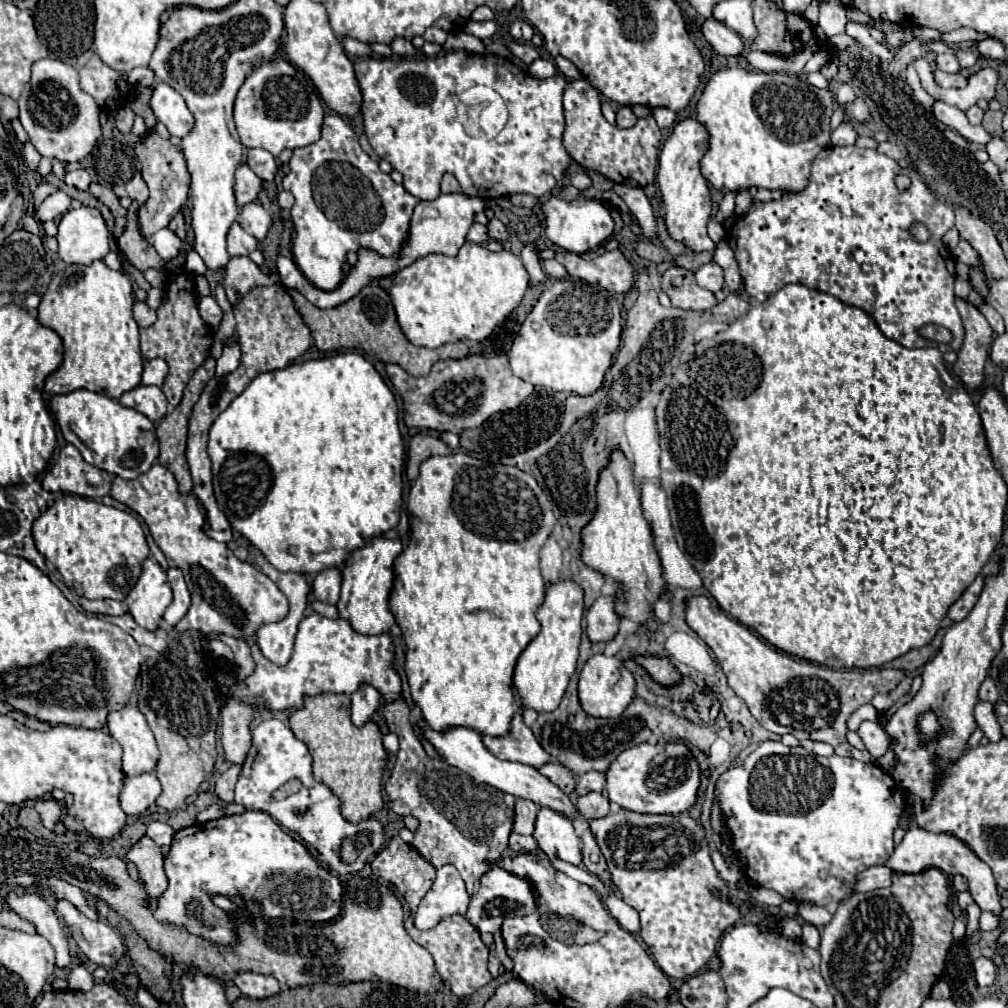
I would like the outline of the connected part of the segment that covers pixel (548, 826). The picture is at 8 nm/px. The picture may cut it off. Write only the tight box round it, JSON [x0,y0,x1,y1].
[534,807,582,865]

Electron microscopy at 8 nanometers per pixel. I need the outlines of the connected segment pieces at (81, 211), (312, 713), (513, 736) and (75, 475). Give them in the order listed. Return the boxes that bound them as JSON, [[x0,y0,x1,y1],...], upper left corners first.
[[58,207,108,265],[290,693,388,825],[482,711,550,767],[42,445,112,499]]

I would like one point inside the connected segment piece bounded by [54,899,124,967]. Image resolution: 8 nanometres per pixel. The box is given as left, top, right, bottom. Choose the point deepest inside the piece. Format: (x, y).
(97, 940)

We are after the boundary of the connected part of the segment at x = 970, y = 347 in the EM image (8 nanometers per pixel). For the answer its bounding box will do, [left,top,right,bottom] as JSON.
[952,297,994,389]

